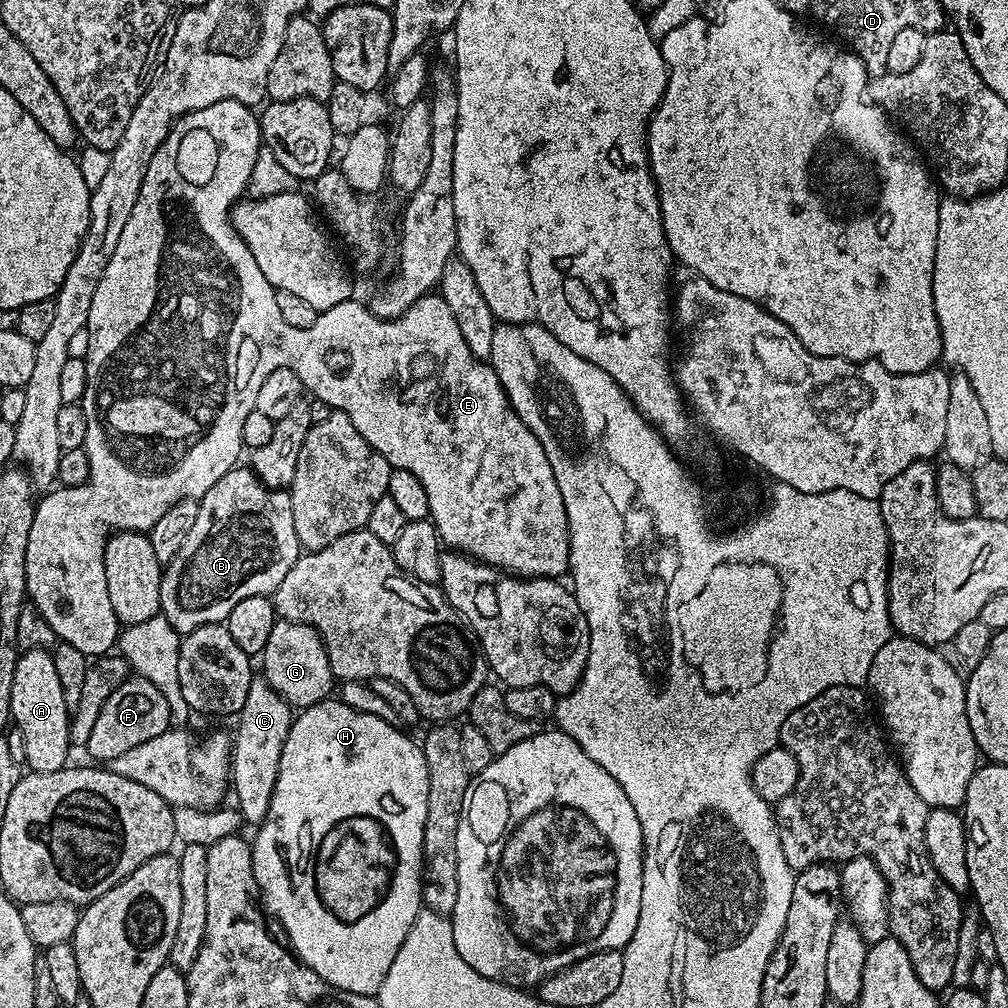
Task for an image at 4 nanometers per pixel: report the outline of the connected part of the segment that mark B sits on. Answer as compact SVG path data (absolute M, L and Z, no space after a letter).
M251 467L232 468L198 501L198 518L186 536L178 554L174 554L160 577L160 612L174 626L174 630L187 634L198 626L227 621L230 610L242 598L271 597L277 586L290 574L290 566L302 554L298 535L294 530L294 513L288 490L273 488L264 483Z

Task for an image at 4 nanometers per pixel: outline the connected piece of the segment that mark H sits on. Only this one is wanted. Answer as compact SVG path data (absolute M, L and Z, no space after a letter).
M329 698L314 706L303 709L293 719L290 734L286 734L286 746L282 746L282 758L278 762L278 782L274 782L274 794L270 798L270 810L266 818L255 829L256 840L252 845L252 869L260 887L260 898L267 915L275 923L282 925L288 936L292 951L310 970L314 970L323 980L335 988L354 994L376 996L382 982L390 970L390 962L398 954L410 926L414 926L416 916L422 911L422 873L424 851L422 834L426 826L426 794L428 793L428 771L424 749L416 744L395 724L388 724L382 718L362 714L346 706L338 698Z

